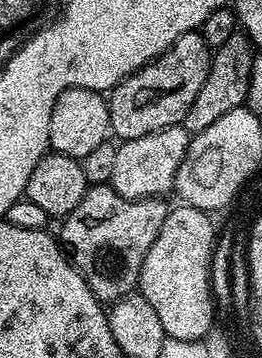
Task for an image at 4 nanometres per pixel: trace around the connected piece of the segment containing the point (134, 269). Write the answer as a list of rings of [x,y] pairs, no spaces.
[[[94,184],[87,189],[80,204],[61,219],[61,245],[72,251],[74,265],[84,275],[88,288],[92,288],[99,302],[113,304],[138,290],[144,256],[148,256],[148,248],[152,248],[156,236],[160,236],[160,228],[164,228],[164,220],[171,212],[171,207],[164,203],[162,198],[125,198],[109,184]]]

